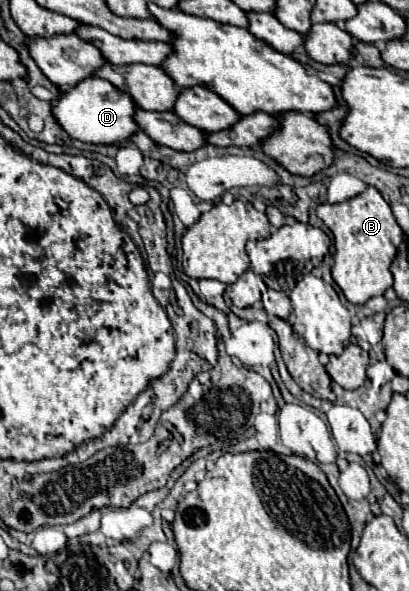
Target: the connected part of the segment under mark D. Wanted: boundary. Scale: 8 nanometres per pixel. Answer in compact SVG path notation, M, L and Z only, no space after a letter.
M92 76L70 90L62 90L62 96L54 102L54 116L60 126L70 134L70 138L90 142L90 144L116 144L126 142L138 132L138 122L134 122L138 106L130 102L128 94L114 90L114 86L98 76Z

